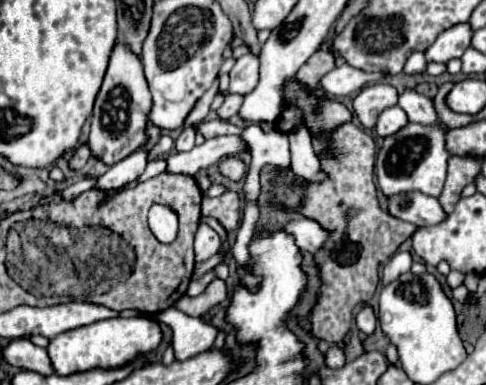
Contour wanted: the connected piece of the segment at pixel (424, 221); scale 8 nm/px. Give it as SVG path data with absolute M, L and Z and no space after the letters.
M401 192L387 196L389 214L417 226L431 226L445 220L445 212L435 196L423 192Z

